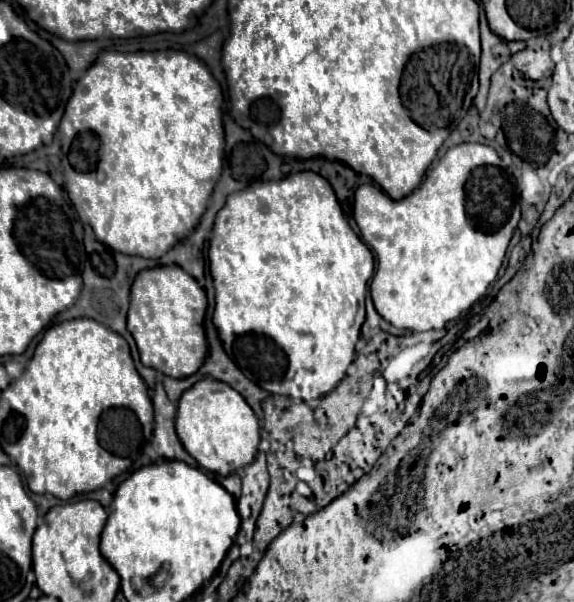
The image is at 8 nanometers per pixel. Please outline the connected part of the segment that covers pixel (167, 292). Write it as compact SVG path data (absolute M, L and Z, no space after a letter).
M157 266L153 270L141 270L131 286L131 306L127 314L127 328L137 342L141 364L171 378L187 378L195 374L209 352L203 328L205 312L205 290L183 268Z

